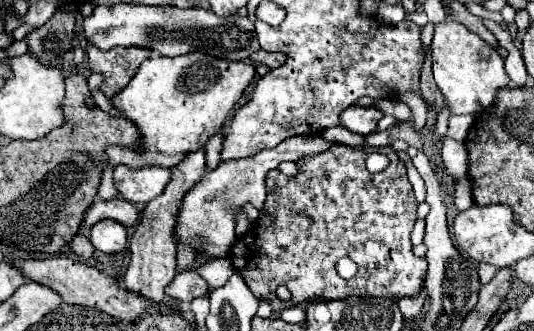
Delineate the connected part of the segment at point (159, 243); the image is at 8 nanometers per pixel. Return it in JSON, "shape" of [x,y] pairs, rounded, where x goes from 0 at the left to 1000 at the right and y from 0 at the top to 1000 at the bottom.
{"shape":[[[382,453],[360,459],[341,483],[333,502],[322,508],[322,544],[311,562],[307,586],[288,598],[281,616],[273,616],[273,634],[266,640],[262,677],[255,683],[251,707],[243,713],[243,804],[232,828],[228,870],[240,882],[255,882],[270,900],[281,906],[281,918],[303,918],[307,912],[307,870],[322,852],[330,834],[326,816],[326,785],[330,785],[330,719],[326,719],[326,689],[330,689],[330,659],[341,622],[345,592],[367,562],[367,550],[382,532],[386,495],[382,495]]]}

